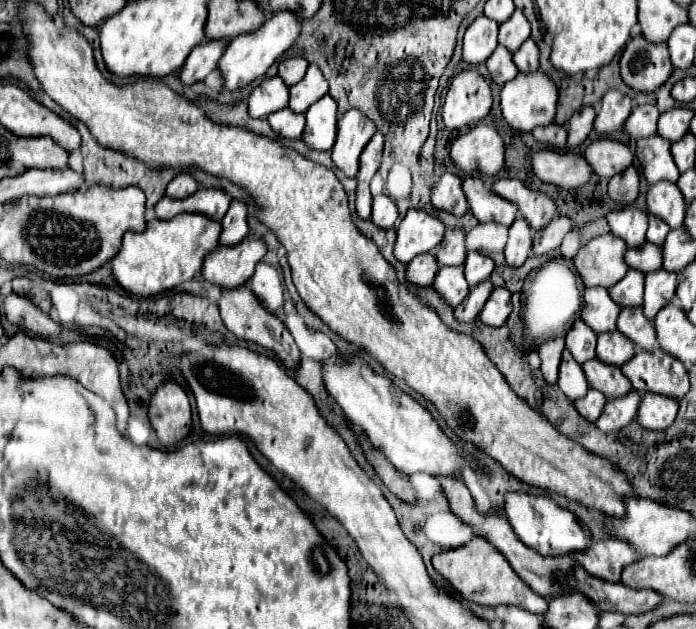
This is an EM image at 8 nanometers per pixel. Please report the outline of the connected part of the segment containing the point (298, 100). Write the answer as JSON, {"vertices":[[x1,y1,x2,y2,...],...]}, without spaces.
{"vertices":[[309,64,307,74,301,82,289,88,289,108,295,112,307,112,311,104,315,104,319,98,323,98,329,90,329,84,317,64]]}

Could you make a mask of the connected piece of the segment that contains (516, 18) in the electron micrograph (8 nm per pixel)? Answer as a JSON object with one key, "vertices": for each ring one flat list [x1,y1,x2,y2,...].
{"vertices":[[515,10,513,16,499,26,499,44,507,46,511,52,515,52,529,36,531,36,531,24,519,10]]}

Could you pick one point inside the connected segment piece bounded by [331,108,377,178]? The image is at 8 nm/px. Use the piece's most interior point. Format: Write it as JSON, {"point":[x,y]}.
{"point":[354,130]}

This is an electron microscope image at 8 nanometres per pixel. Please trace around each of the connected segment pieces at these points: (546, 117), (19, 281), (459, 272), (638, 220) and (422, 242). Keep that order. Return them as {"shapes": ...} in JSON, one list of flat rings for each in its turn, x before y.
{"shapes":[[[535,70,531,74,519,72,501,90,501,112,503,112,503,118,515,130,531,132,535,126,551,124,555,120,557,102,559,102,559,90,555,88,555,82,545,72,539,72,539,70]],[[19,276,19,278,15,278,13,280,13,290,17,292,17,294,21,294,21,296,27,296,27,298,31,298,31,280,29,278,23,278,23,276]],[[463,264,459,268,439,268,433,288,445,296,447,304,451,306,459,306,463,302,463,298,469,294,469,284,463,276]],[[625,206,619,210,611,210,607,214,611,234,623,238,627,242,627,246,639,246,645,242,647,218,649,218,649,214,635,206]],[[411,208,407,216,397,226,397,242,395,242,395,258,401,262,411,262,417,254,433,250,445,234,445,224,427,214,425,210]]]}

